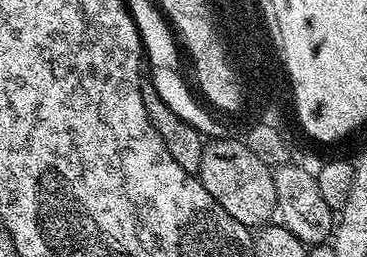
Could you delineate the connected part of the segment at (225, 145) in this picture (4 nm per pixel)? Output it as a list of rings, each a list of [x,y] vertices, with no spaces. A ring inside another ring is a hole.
[[[213,137],[208,140],[203,149],[203,161],[199,161],[197,175],[203,189],[227,209],[235,221],[250,229],[260,229],[274,218],[277,202],[275,201],[275,181],[273,171],[247,149],[247,145],[240,139],[230,137]]]

